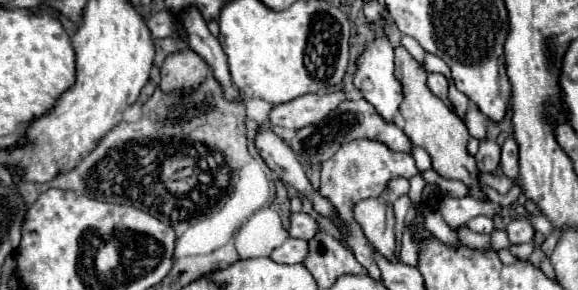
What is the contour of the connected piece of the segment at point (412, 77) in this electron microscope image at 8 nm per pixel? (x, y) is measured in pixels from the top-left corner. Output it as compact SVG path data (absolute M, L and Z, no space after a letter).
M403 46L395 48L395 78L403 88L403 102L399 106L399 116L403 118L403 132L411 138L415 146L423 148L431 156L433 170L437 174L441 174L443 178L461 180L471 188L473 196L485 198L477 182L479 170L475 166L475 158L469 156L467 152L467 142L471 138L467 134L467 128L463 126L461 118L443 100L431 94L431 90L425 84L427 80L425 66L421 66Z

